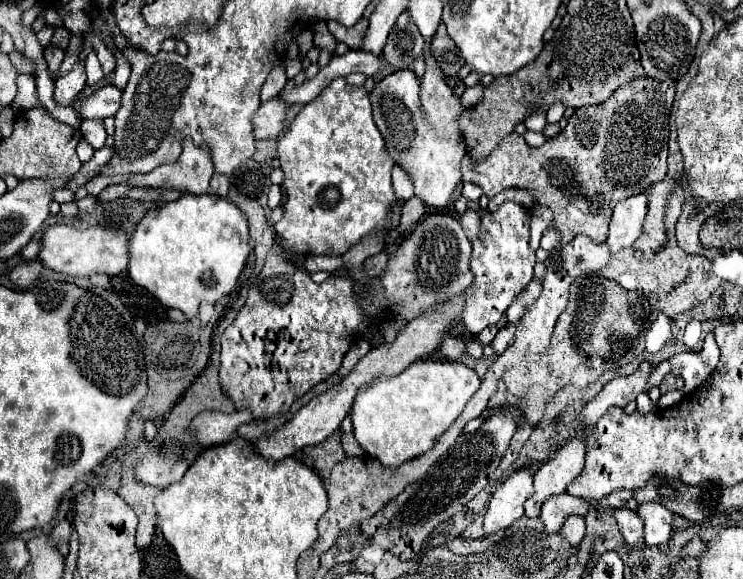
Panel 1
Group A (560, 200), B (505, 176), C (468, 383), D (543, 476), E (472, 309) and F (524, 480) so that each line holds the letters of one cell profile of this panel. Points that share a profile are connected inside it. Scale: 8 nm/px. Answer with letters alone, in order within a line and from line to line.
A B
C
D
E
F

